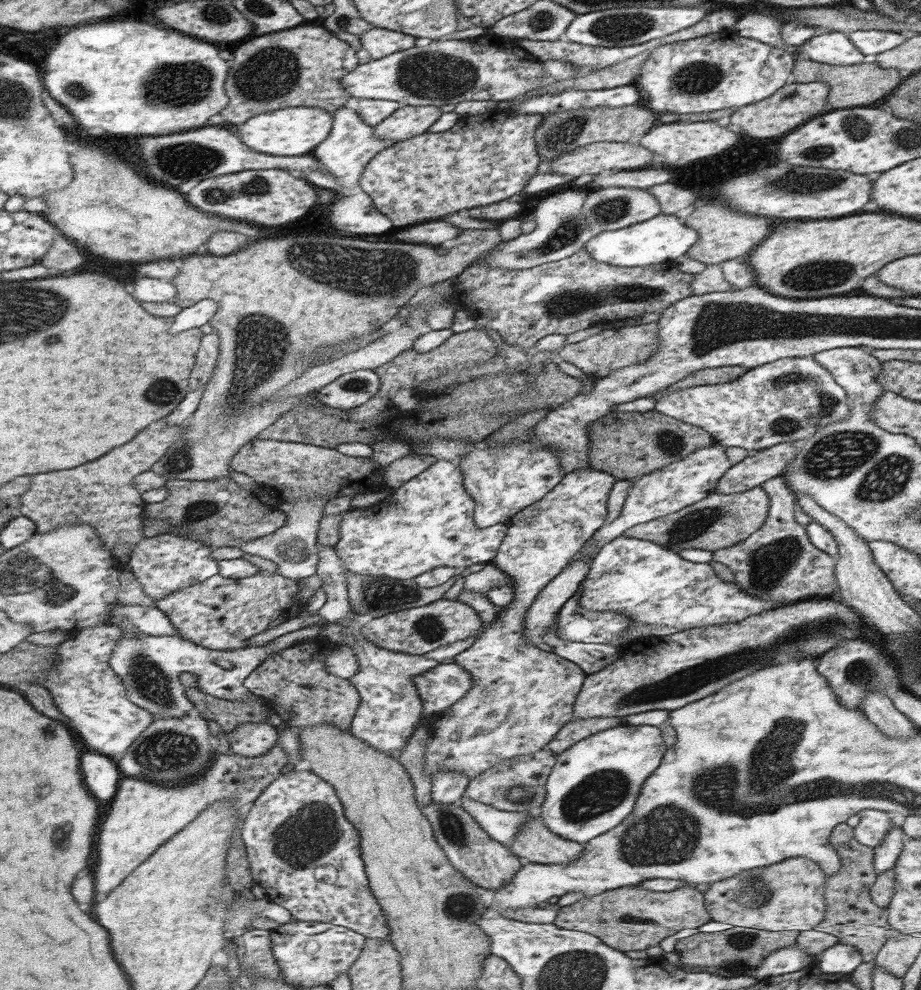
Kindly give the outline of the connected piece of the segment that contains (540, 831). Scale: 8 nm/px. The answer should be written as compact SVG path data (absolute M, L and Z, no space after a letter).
M539 815L524 824L524 830L509 847L513 853L534 864L564 865L578 860L585 852L583 843L566 840L546 828Z

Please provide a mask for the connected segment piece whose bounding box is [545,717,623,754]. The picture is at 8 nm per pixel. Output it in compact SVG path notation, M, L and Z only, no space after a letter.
M618 717L612 718L580 718L569 720L556 733L556 736L548 743L546 750L556 754L565 752L572 745L608 728L616 727L623 723Z

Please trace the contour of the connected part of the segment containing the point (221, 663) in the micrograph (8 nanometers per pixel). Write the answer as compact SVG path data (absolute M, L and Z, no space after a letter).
M319 627L286 634L273 640L267 646L249 647L243 650L218 651L192 643L179 636L151 636L140 632L138 636L123 634L110 664L118 672L119 678L127 689L127 696L138 706L150 710L157 720L181 718L195 714L195 707L182 686L180 676L192 672L200 677L200 690L217 698L244 701L250 695L256 695L246 687L249 676L262 664L276 657L279 653L296 646L299 641L321 637Z

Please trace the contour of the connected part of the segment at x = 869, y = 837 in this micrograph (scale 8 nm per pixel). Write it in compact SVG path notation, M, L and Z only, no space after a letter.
M866 809L857 813L858 825L853 828L854 839L860 844L876 848L881 845L888 830L894 826L886 811Z

